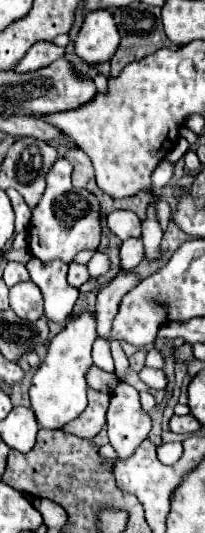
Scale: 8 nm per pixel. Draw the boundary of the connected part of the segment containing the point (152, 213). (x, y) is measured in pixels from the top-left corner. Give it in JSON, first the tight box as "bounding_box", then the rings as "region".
{"bounding_box":[143,206,163,260],"region":[[[155,206],[149,208],[147,220],[143,222],[143,248],[149,260],[161,260],[160,235],[163,235],[156,216]]]}

